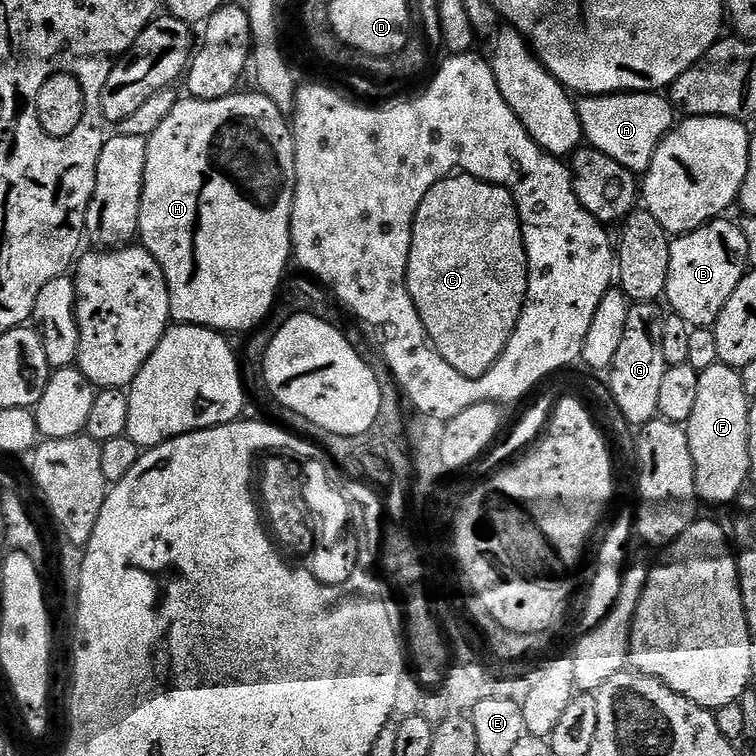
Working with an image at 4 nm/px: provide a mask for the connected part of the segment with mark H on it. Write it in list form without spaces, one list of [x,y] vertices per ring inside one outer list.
[[[237,90],[226,98],[218,98],[217,100],[193,100],[191,98],[177,99],[174,110],[170,110],[169,116],[162,121],[162,126],[158,126],[158,130],[154,130],[152,136],[147,137],[148,149],[146,150],[146,174],[144,175],[144,185],[142,186],[142,206],[140,207],[140,230],[138,240],[142,247],[148,251],[151,256],[158,262],[158,266],[162,266],[162,274],[166,278],[166,286],[170,294],[170,310],[172,311],[172,320],[177,324],[197,324],[203,328],[212,328],[221,334],[229,334],[228,332],[244,332],[247,328],[252,328],[264,315],[273,311],[274,305],[278,300],[278,293],[285,283],[286,275],[284,271],[288,268],[288,260],[293,259],[292,254],[292,207],[294,206],[294,194],[296,193],[296,147],[294,146],[294,138],[292,137],[292,126],[289,117],[282,110],[278,110],[278,106],[274,106],[274,102],[270,102],[270,98],[266,98],[264,93],[259,90],[251,90],[252,92],[244,92],[245,90]]]

